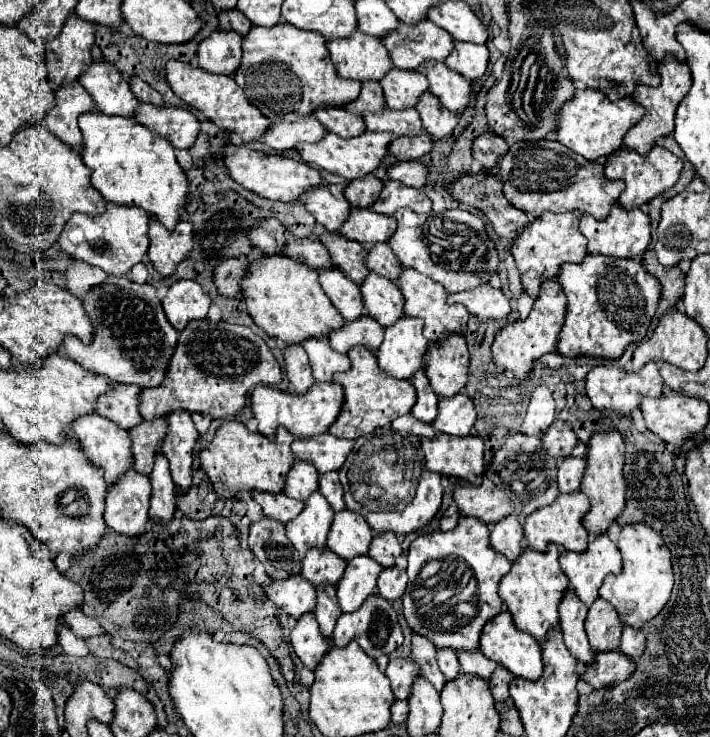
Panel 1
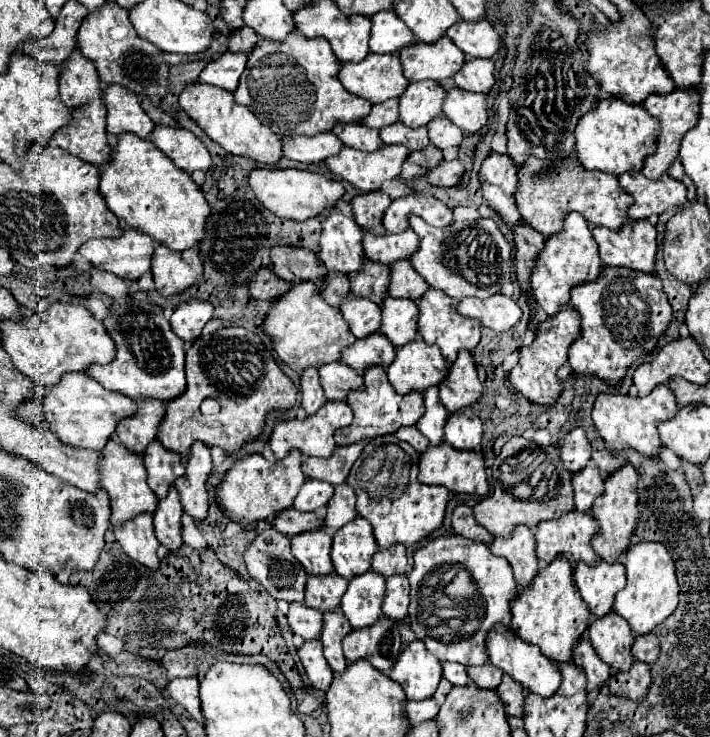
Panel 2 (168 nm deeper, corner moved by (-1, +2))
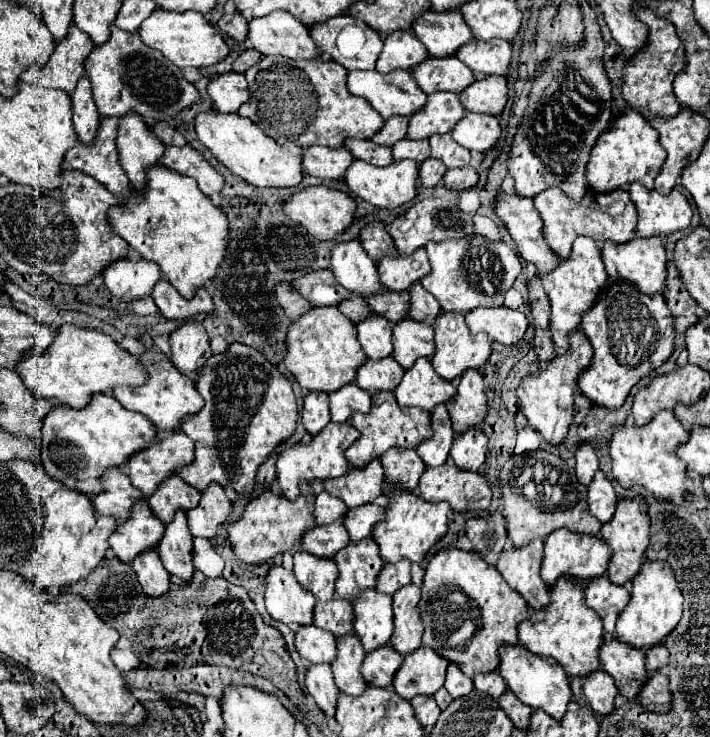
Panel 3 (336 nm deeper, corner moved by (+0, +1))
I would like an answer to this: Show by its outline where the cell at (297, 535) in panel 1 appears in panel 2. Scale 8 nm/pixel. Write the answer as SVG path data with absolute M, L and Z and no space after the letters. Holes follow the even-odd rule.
M313 530L291 540L293 556L301 562L309 576L327 576L333 572L331 564L331 534L327 530Z

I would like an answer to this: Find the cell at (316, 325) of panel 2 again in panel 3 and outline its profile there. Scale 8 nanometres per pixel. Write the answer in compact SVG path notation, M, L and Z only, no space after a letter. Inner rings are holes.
M312 307L300 315L286 331L286 369L296 377L300 387L318 391L336 391L354 381L356 367L366 361L364 349L356 339L354 323L336 307Z

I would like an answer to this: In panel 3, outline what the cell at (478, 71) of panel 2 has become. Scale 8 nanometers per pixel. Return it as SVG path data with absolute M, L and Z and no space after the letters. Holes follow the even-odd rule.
M486 75L470 83L462 93L460 101L468 111L500 115L508 99L506 79L500 75Z

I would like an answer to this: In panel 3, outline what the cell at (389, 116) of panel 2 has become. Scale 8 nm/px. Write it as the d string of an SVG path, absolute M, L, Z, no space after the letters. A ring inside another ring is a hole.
M394 115L394 117L384 121L382 129L372 137L372 141L378 143L378 145L392 147L392 143L406 137L406 127L408 127L408 119L402 117L402 115Z

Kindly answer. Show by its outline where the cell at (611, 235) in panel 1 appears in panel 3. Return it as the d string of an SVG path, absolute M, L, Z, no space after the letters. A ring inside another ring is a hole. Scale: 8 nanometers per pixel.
M638 237L628 243L612 243L604 241L602 245L602 261L606 265L606 273L610 279L620 279L636 285L642 293L662 293L666 279L666 251L662 247L660 237Z

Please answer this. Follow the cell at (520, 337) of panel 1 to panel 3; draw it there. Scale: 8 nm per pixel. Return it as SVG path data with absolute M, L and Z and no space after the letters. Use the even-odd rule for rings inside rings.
M576 329L568 333L568 349L564 355L556 355L556 359L552 359L546 365L540 365L538 373L532 373L528 377L524 377L516 389L518 401L520 401L520 409L526 415L528 423L532 427L536 427L542 437L552 443L558 445L564 441L568 425L572 423L572 407L574 407L574 387L576 387L576 375L580 375L580 367L588 367L590 359L592 359L592 347L584 335L584 331Z

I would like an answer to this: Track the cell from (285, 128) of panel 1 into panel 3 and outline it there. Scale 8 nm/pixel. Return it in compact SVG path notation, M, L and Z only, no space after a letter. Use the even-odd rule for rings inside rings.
M312 145L304 149L302 169L320 179L342 179L352 159L354 157L346 147L332 149L332 147Z

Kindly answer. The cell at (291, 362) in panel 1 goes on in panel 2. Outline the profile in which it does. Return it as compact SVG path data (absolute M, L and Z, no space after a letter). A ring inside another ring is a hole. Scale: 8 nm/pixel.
M309 368L301 376L301 406L309 416L315 414L323 404L325 404L325 394L319 384L319 372L317 368Z

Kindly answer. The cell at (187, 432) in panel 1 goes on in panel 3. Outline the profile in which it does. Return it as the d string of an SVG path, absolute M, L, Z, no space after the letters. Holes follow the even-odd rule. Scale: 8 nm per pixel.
M210 483L202 491L202 499L196 507L192 507L186 517L188 517L188 527L194 537L214 537L218 527L226 523L230 515L230 501L224 493L224 489L218 483Z

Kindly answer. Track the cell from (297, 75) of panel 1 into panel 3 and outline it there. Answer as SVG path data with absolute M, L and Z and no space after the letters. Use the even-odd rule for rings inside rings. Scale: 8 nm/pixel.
M264 55L260 63L252 65L246 71L246 81L248 81L248 91L250 99L240 107L240 115L250 117L256 125L260 125L268 135L272 135L278 143L292 141L300 145L302 149L310 145L326 145L326 147L342 147L346 137L354 139L372 139L372 135L382 127L384 119L368 105L364 99L354 97L346 89L346 75L348 71L338 65L336 61L324 61L324 59L312 59L300 63L296 67L294 59L282 57L282 55Z

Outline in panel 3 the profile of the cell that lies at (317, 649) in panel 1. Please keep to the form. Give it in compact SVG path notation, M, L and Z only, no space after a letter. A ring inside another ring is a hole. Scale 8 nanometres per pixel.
M328 663L312 665L306 671L306 689L326 715L334 715L336 697L338 697L340 689L334 683L334 677L332 677L332 671L330 671Z

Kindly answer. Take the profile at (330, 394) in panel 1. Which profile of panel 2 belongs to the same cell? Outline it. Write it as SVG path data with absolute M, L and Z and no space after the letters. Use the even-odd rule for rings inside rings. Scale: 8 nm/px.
M327 402L315 416L309 416L307 420L279 420L275 422L269 446L275 454L275 460L283 460L291 450L299 450L307 456L317 456L317 458L331 458L335 450L335 440L333 434L339 428L349 426L353 418L351 408L347 402Z

